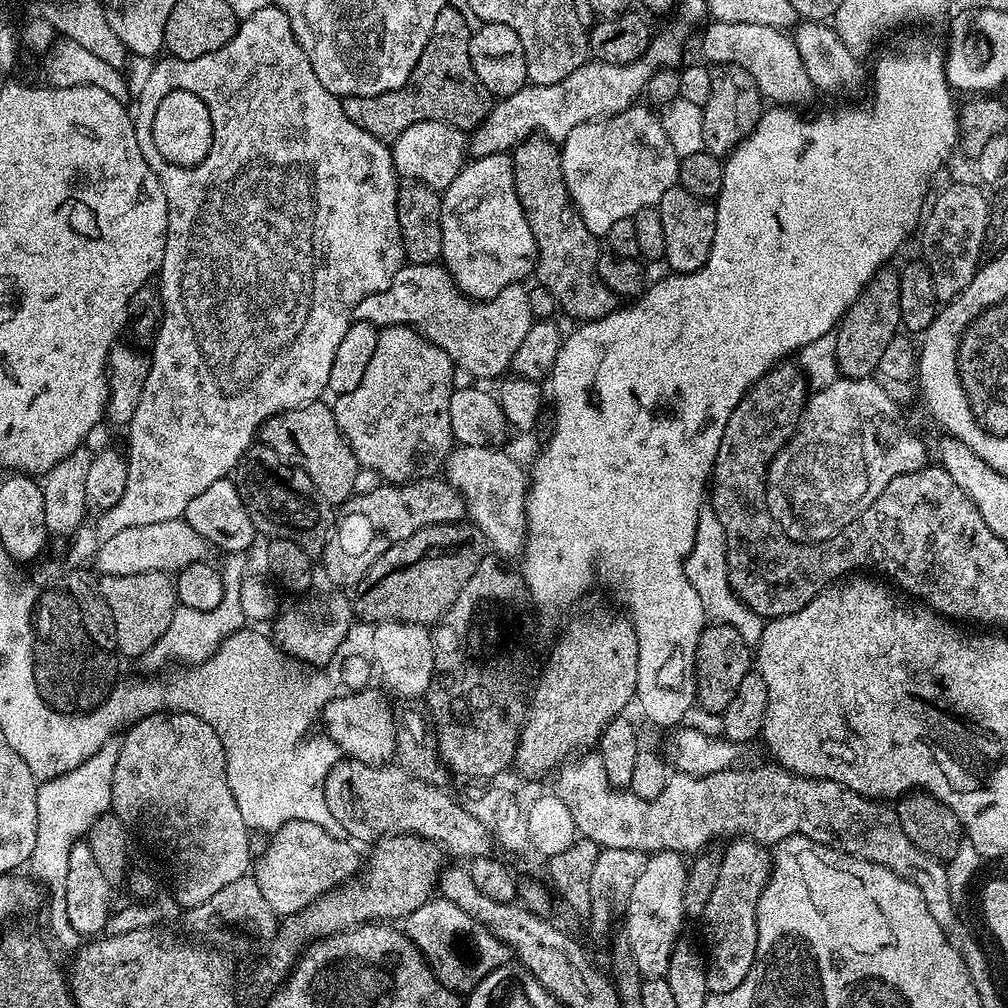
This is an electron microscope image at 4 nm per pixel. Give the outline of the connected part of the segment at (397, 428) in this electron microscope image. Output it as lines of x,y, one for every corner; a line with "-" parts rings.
396,324
379,329
374,354
366,365
366,374
354,390
345,392
331,401
334,422
344,433
346,442
361,469
369,468
381,476
381,481
400,486
417,478
432,478
445,467
448,454
454,447
450,430
450,394
454,365
451,358
437,344
431,344
407,324

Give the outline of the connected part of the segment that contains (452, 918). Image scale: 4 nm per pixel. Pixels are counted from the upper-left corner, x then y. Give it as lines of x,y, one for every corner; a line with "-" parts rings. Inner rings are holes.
433,898
418,906
418,910
411,912
403,921
402,928
428,961
436,979
457,994
470,993
474,982
501,965
507,965
510,960
508,945
493,936
487,928
474,927
474,921
466,910
462,910
462,906
454,906
454,902
443,898

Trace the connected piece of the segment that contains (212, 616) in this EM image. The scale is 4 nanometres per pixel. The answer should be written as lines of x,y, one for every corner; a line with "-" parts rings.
230,566
226,570
223,569
222,575
224,578
222,602
212,611
196,611
193,608
177,607
175,616
170,622
170,629
166,630
159,642
144,657
144,663
148,667
158,668
174,660
195,666
211,657
226,637
239,631
245,625
246,619
239,598
242,574
236,567

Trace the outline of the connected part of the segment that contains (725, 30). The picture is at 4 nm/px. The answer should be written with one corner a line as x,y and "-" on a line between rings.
712,22
700,40
700,52
709,65
733,64
750,70
750,78
758,82
758,90
765,101
776,106
801,106
814,93
810,74
798,54
798,46
787,31
774,26
758,26
750,22

